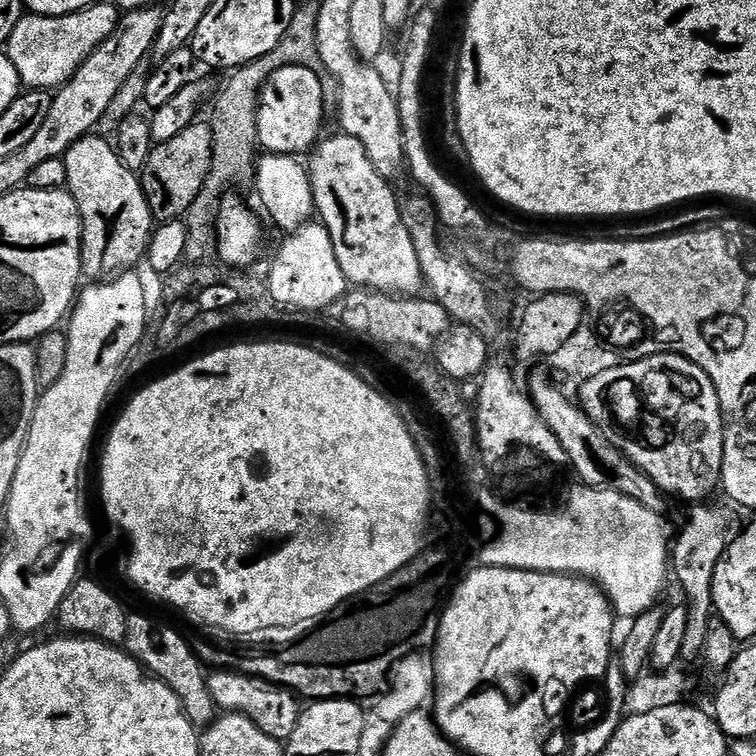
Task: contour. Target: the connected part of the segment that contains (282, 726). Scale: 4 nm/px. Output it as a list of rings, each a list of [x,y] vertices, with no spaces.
[[[212,670],[207,673],[213,705],[224,714],[241,712],[246,718],[250,718],[250,722],[254,722],[254,726],[258,726],[258,730],[262,730],[262,734],[270,734],[270,738],[287,742],[298,726],[302,711],[302,704],[296,693],[257,676],[247,676],[239,670],[228,671],[232,670]]]

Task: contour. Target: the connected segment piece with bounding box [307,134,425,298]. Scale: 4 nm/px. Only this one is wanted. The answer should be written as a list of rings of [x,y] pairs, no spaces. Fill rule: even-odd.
[[[343,134],[332,136],[329,140],[324,138],[312,149],[310,159],[312,164],[307,165],[307,170],[314,190],[315,215],[319,223],[324,224],[329,231],[338,264],[349,285],[360,290],[371,290],[376,294],[387,294],[393,298],[415,297],[419,293],[416,291],[425,287],[425,281],[420,273],[414,242],[403,225],[401,201],[392,193],[393,185],[385,180],[382,174],[378,174],[378,170],[374,170],[374,162],[366,158],[362,142],[358,142],[358,138],[350,138]]]

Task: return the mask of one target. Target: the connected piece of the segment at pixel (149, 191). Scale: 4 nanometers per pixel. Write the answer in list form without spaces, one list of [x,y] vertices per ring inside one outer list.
[[[200,123],[188,124],[186,130],[178,134],[178,138],[170,138],[170,142],[155,145],[144,171],[139,173],[140,185],[146,194],[153,221],[163,222],[187,217],[187,212],[200,200],[202,186],[206,186],[206,178],[210,174],[214,150],[211,123]]]

